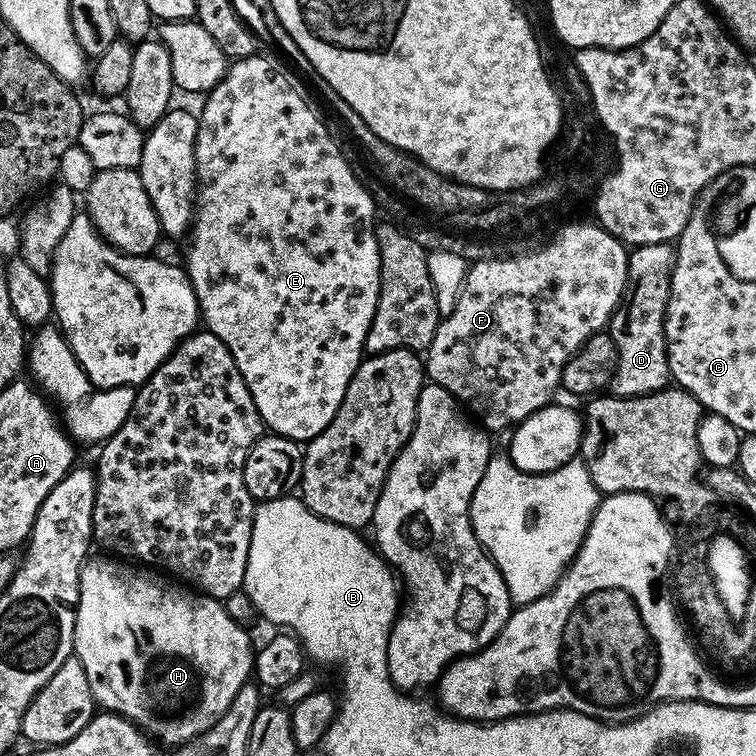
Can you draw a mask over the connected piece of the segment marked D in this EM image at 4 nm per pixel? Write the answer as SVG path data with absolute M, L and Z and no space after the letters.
M642 244L633 247L628 253L628 277L620 305L614 310L612 321L607 331L614 338L614 346L618 350L616 372L612 376L610 392L613 396L641 396L657 392L669 387L670 373L668 370L668 347L664 337L664 319L668 305L668 291L672 281L672 262L674 248L667 244Z

